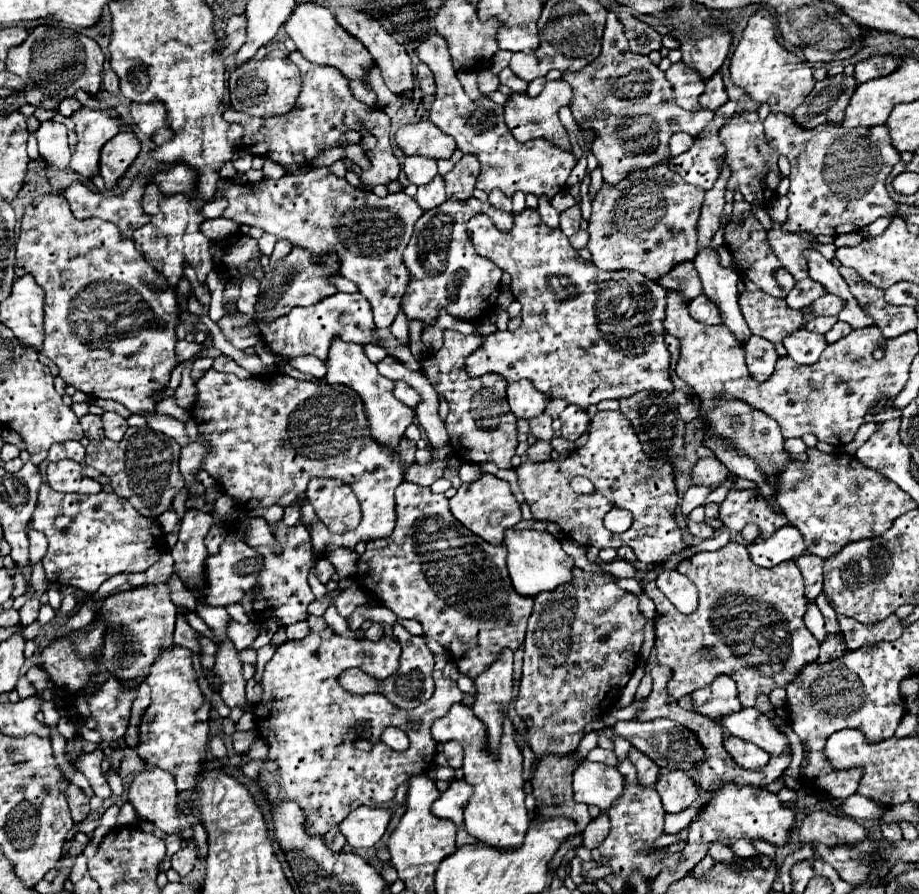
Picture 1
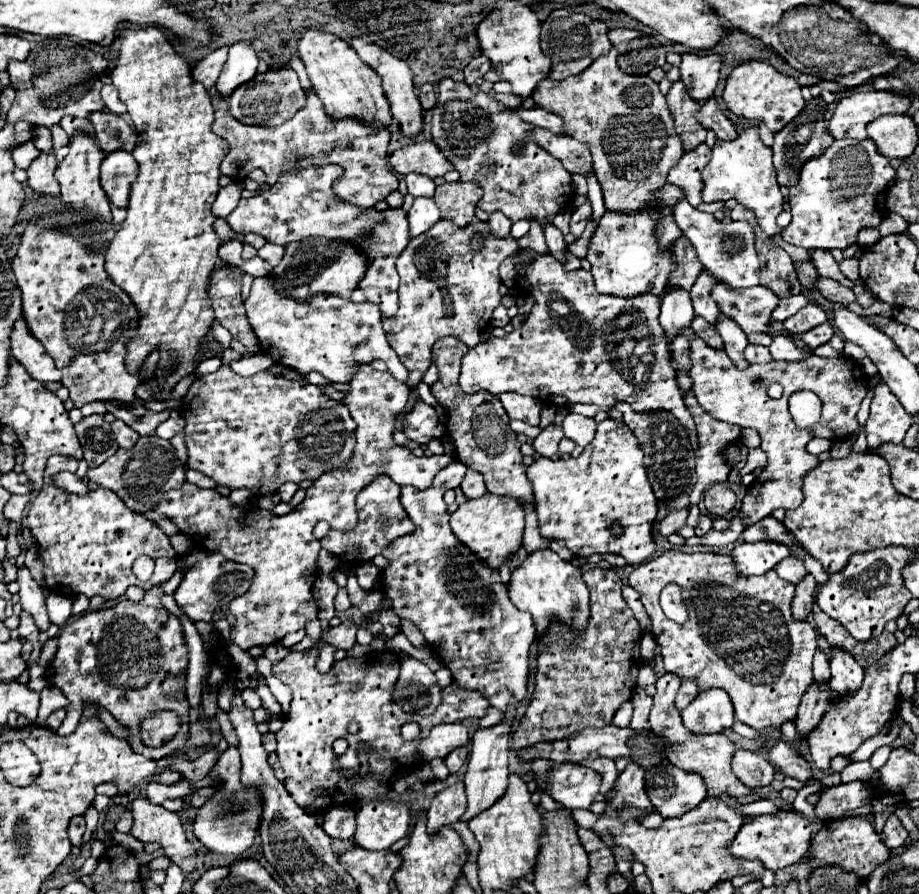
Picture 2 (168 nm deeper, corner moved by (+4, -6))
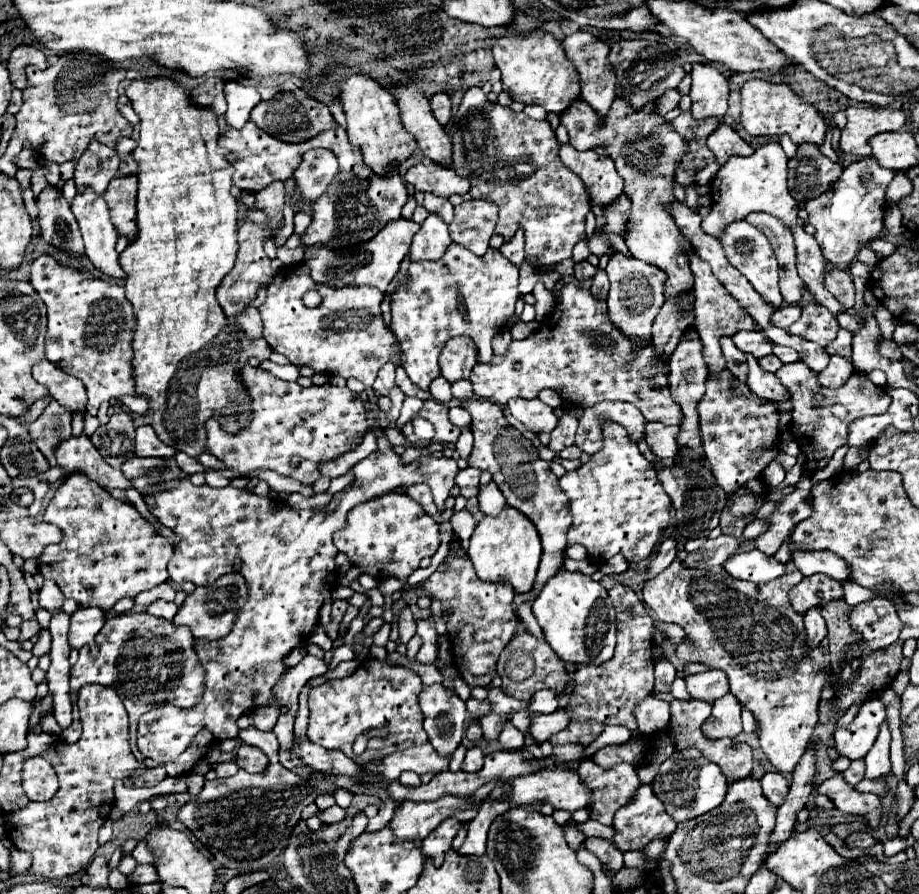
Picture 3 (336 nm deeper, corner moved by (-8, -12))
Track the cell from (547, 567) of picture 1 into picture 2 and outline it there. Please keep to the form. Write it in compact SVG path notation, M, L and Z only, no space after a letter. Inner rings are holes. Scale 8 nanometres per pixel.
M537 549L533 553L529 553L525 557L525 561L513 569L511 573L511 581L509 581L509 599L511 603L519 609L519 611L529 611L533 615L533 621L535 621L535 629L537 629L537 635L545 633L545 627L549 623L549 619L557 617L559 621L567 623L567 625L573 625L575 631L581 631L585 629L587 625L587 619L589 619L589 589L587 585L583 583L581 579L581 569L569 561L563 561L555 551L551 549Z

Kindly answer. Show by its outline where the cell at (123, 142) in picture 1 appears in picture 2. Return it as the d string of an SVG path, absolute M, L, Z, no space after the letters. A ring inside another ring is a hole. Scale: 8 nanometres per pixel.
M111 151L101 163L101 187L105 189L111 203L117 207L127 207L131 183L139 171L137 161L129 151Z

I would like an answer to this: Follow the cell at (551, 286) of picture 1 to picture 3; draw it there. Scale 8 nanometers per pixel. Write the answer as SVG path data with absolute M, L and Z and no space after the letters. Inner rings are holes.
M577 285L561 289L561 299L541 329L523 341L511 341L505 355L493 355L489 363L477 363L469 379L475 397L499 405L505 405L513 397L535 399L541 389L553 389L561 399L583 409L605 399L619 399L633 403L647 421L679 425L683 419L681 409L671 399L665 367L653 355L653 347L645 341L641 341L641 347L637 347L637 341L631 343L611 325L605 301L595 299L587 289L579 289ZM629 355L635 355L635 361L625 367L625 357ZM519 361L521 369L515 371L513 363Z

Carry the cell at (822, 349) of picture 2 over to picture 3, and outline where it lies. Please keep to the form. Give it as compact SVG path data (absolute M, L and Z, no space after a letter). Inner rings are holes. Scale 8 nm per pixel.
M833 355L829 365L819 373L819 385L821 387L841 387L853 375L853 371L855 369L847 359Z

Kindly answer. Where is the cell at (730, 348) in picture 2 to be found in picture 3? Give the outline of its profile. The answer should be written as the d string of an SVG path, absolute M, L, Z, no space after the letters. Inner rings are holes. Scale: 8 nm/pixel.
M749 355L747 363L749 363L749 379L747 379L749 389L755 395L779 405L779 409L781 409L781 425L787 427L791 423L791 411L793 411L793 405L789 403L787 389L781 385L781 381L773 373L765 373L759 367L755 357Z

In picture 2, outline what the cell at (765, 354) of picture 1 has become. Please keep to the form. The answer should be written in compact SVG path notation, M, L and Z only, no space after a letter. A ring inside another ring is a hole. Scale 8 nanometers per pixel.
M747 345L747 349L745 349L745 359L751 363L751 365L763 365L763 363L769 363L773 357L771 357L771 353L769 353L769 349L767 347L763 347L763 345Z

